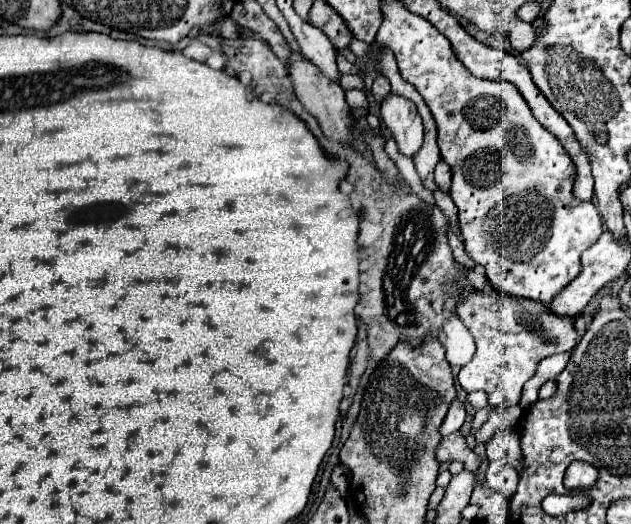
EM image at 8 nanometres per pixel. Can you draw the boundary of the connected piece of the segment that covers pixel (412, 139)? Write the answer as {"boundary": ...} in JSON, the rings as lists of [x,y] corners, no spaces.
{"boundary":[[[389,92],[381,102],[381,118],[391,130],[399,150],[413,156],[423,142],[423,124],[417,106],[405,96]]]}

